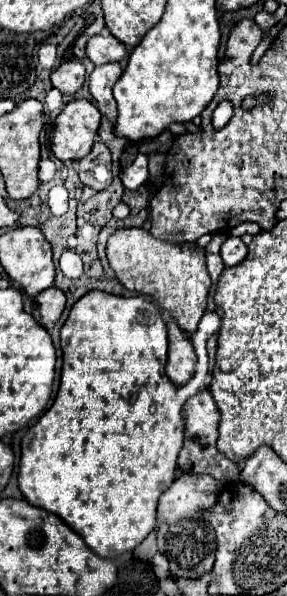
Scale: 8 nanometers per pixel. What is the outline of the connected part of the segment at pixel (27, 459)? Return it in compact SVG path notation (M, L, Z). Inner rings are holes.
M99 290L87 292L83 298L79 298L73 304L73 308L71 308L71 312L69 312L69 316L61 328L61 348L63 348L63 372L61 372L59 392L55 396L53 406L25 432L25 436L21 440L21 462L19 462L17 482L19 482L19 488L23 492L23 498L29 504L43 508L51 514L57 514L101 558L117 558L123 552L135 550L157 524L157 502L159 502L159 496L173 484L175 468L177 468L177 454L183 446L181 410L183 410L183 404L187 402L187 398L197 394L201 388L177 388L167 378L167 374L165 374L165 362L167 362L167 356L165 356L167 354L165 322L161 318L159 308L143 296L123 298L123 296L113 296L113 294L99 292Z

